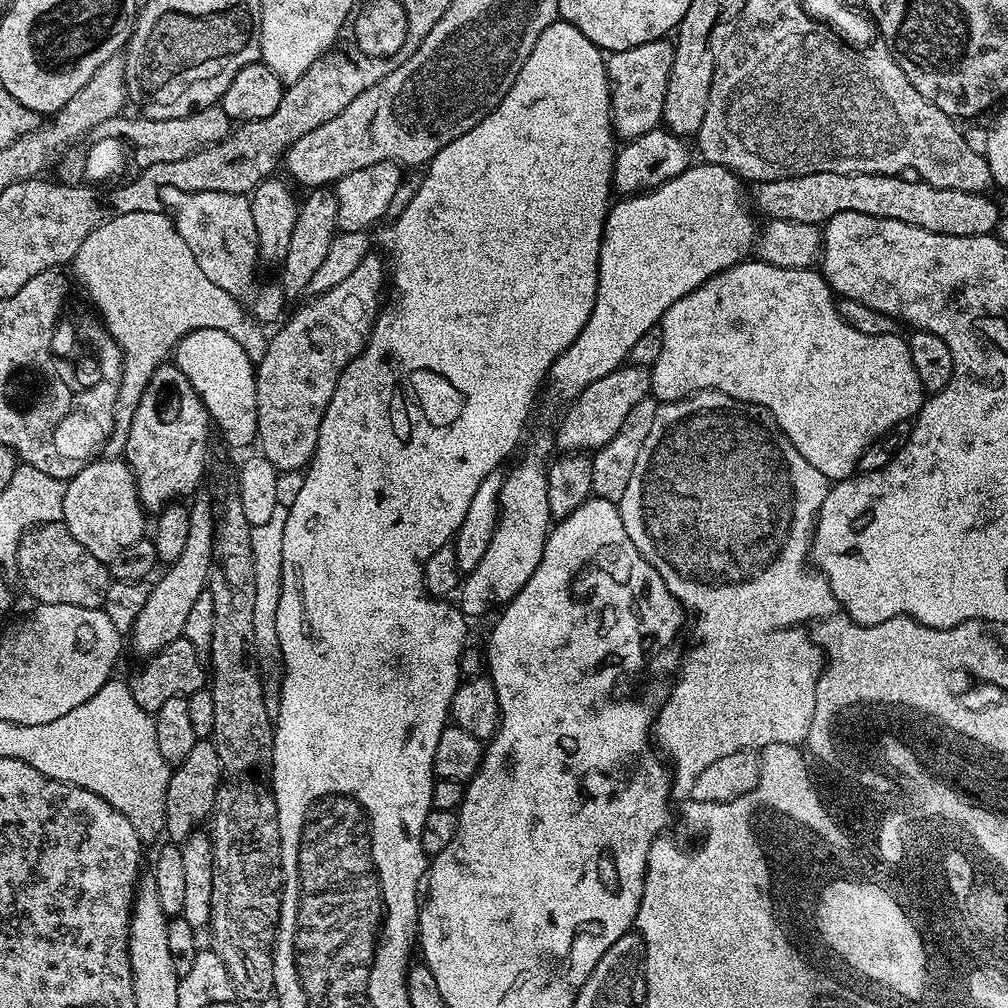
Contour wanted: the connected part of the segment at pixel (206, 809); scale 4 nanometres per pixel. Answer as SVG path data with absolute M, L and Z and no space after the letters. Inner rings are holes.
M208 738L197 739L194 750L190 750L190 758L186 758L186 762L180 764L168 777L168 805L162 828L168 831L169 841L186 841L197 831L199 824L196 823L199 820L207 821L213 815L221 779L222 756L217 745Z

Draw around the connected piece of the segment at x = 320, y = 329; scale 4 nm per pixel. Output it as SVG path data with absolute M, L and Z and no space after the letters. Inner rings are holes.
M375 254L365 256L352 273L342 278L342 282L321 291L313 304L306 305L276 337L268 340L264 359L258 364L257 430L258 444L264 447L261 448L262 455L276 467L277 472L299 473L307 469L316 455L322 418L326 414L326 406L330 406L330 398L338 386L340 375L346 370L348 362L368 344L368 336L381 307L379 296L383 280L386 280L383 262Z

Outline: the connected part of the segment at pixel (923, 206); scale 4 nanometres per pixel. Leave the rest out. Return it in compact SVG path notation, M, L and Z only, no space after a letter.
M818 171L808 175L763 181L757 185L757 188L756 202L764 210L765 217L774 220L806 222L817 226L823 225L824 221L829 220L834 214L857 212L887 220L901 220L907 224L918 226L922 230L930 230L938 234L986 236L995 233L996 224L1002 215L1002 209L991 200L991 195L982 192L954 190L953 188L935 188L932 184L926 184L920 180L904 182L899 174L882 172L851 172L848 175L832 171Z

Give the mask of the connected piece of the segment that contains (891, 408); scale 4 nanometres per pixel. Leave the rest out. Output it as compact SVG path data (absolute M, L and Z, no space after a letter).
M748 258L732 268L726 268L716 276L710 277L705 284L700 284L693 292L688 292L678 302L674 302L664 311L664 317L658 325L660 347L655 349L654 359L650 364L650 392L657 401L678 401L688 396L694 396L698 392L721 392L730 398L740 401L745 406L757 404L765 408L776 419L775 427L781 428L783 439L789 440L802 454L802 458L814 466L830 482L846 480L857 471L860 459L864 451L870 445L876 443L891 430L895 424L903 420L911 421L924 405L926 393L918 374L914 370L914 362L910 362L908 353L908 341L900 334L887 336L871 336L854 330L854 326L847 324L840 317L837 297L828 286L827 280L815 267L783 268L768 264L759 258Z

